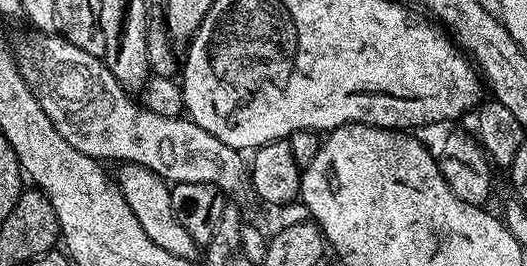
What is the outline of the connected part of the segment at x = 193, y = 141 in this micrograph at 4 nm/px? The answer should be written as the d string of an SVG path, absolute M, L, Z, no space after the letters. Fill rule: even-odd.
M54 33L54 34L36 34L35 38L27 42L25 45L19 47L16 50L17 64L20 65L20 73L22 77L27 81L29 87L36 95L36 99L39 101L39 105L42 106L44 113L47 117L51 119L51 123L55 125L55 129L62 134L63 139L67 141L69 145L78 149L79 152L85 153L93 159L98 161L106 161L105 159L115 159L117 163L122 162L133 162L135 164L141 164L145 168L151 169L156 175L160 176L166 182L169 183L199 183L199 184L214 184L216 187L227 195L231 193L239 193L244 187L246 190L247 182L249 179L249 171L247 168L247 161L242 152L234 149L233 146L229 146L219 141L214 134L208 133L207 129L203 129L202 126L195 125L192 119L188 117L175 117L175 118L165 118L162 115L155 114L155 112L148 109L142 109L134 103L134 99L130 92L125 90L125 87L119 85L118 79L110 69L104 63L104 60L98 56L91 53L86 53L83 49L79 49L77 45L73 45L71 42L67 41L64 36Z

